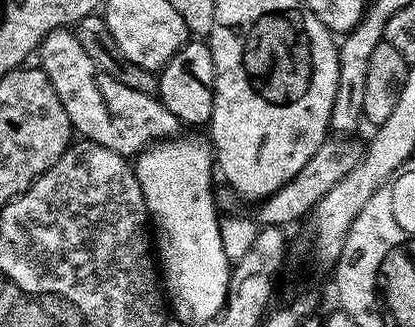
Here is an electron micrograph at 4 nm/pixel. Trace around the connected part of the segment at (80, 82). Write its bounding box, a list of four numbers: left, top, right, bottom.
[37,28,181,157]

